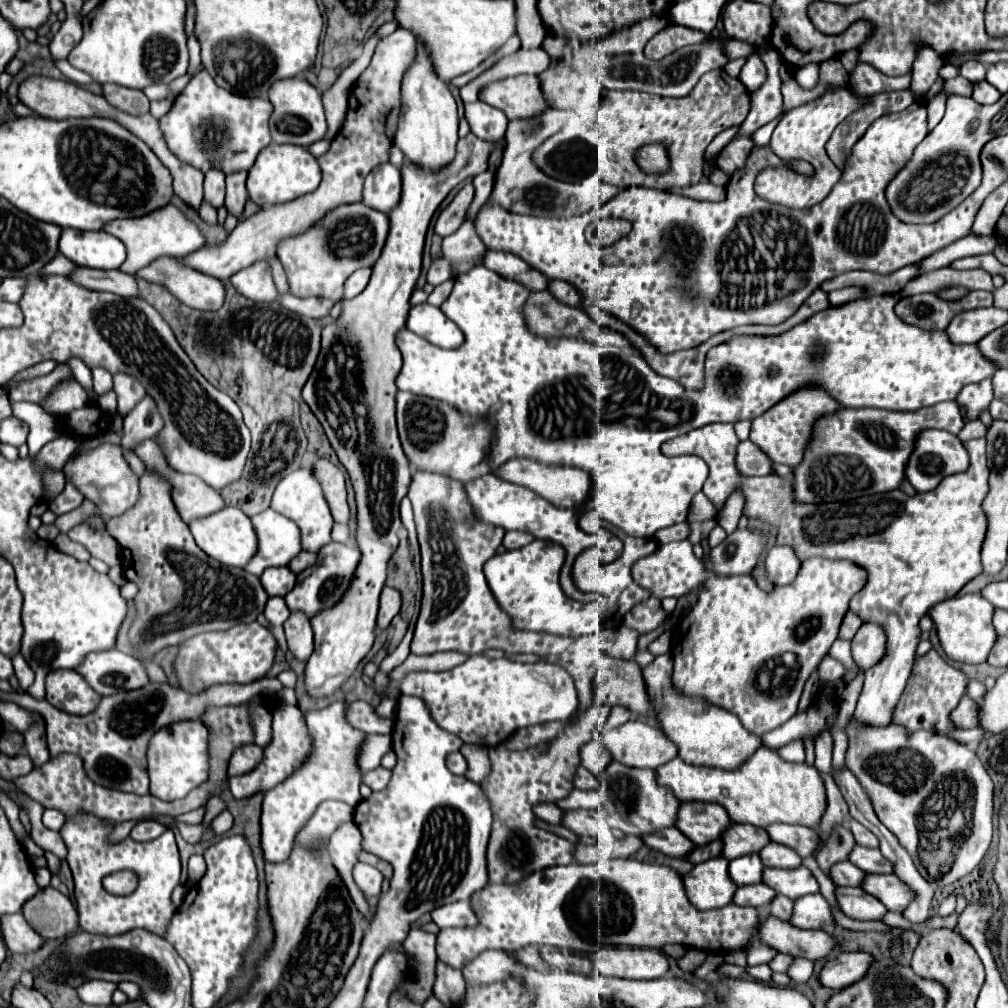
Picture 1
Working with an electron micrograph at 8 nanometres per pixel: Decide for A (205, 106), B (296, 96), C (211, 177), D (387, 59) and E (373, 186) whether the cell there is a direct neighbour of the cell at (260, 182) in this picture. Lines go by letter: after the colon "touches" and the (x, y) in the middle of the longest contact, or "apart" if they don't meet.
A: touches (258, 155)
B: touches (291, 144)
C: apart
D: touches (302, 194)
E: apart

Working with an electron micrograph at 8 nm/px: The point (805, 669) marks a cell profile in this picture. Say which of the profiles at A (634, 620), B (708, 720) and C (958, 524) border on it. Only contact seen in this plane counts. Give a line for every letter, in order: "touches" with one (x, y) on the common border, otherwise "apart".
A: touches (655, 596)
B: touches (718, 707)
C: touches (847, 560)

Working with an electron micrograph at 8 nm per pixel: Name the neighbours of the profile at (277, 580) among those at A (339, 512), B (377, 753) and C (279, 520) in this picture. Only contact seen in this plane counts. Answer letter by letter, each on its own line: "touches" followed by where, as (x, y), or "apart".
A: apart
B: apart
C: touches (272, 566)

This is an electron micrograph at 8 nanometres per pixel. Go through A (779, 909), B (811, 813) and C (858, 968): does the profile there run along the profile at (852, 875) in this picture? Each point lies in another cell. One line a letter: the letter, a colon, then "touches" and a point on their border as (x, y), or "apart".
A: apart
B: apart
C: apart

